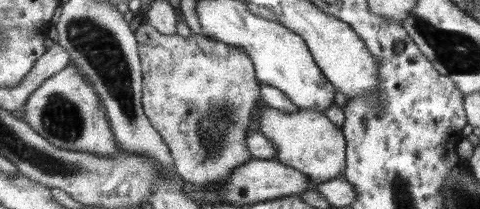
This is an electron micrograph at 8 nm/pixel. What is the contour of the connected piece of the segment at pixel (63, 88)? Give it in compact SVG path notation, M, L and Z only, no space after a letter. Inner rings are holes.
M70 64L47 78L30 96L24 105L24 121L37 134L63 150L86 152L100 157L114 157L120 148L114 139L106 117L106 110L91 82Z

